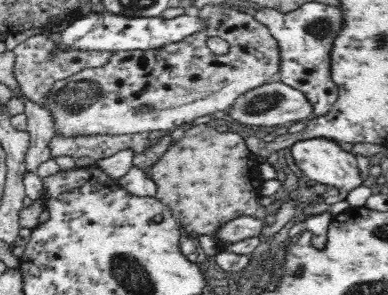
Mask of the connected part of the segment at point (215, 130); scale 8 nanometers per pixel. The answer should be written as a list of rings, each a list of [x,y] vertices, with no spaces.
[[[209,124],[188,125],[185,135],[173,140],[168,150],[150,167],[150,177],[157,183],[156,199],[166,204],[180,226],[193,236],[209,234],[212,237],[222,224],[240,216],[261,219],[265,216],[265,207],[259,205],[257,200],[270,186],[261,178],[257,161],[245,147],[239,132],[223,132],[223,129]]]

